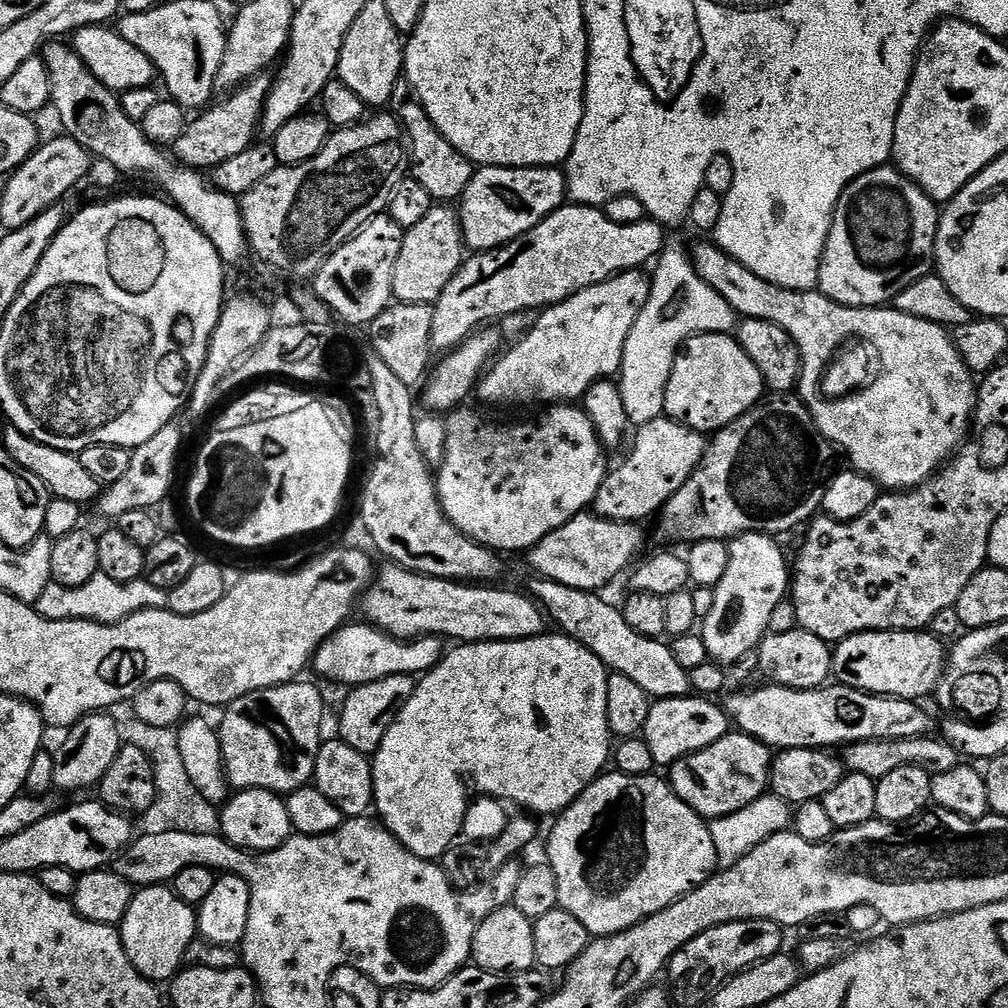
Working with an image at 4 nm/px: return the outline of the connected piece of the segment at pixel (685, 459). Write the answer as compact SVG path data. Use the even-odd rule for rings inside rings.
M665 415L639 425L635 432L632 453L605 475L596 495L594 512L604 520L644 522L647 516L655 517L665 502L692 477L708 448L705 433L695 432Z

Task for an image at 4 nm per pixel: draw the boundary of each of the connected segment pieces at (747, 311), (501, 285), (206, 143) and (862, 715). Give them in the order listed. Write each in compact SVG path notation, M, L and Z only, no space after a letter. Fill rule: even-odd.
M715 242L691 245L690 255L698 278L702 278L706 286L714 286L714 290L718 290L718 294L730 302L737 317L762 318L766 322L774 322L774 326L782 326L782 330L794 338L800 351L800 399L810 410L824 439L837 449L845 448L848 460L852 463L849 465L855 471L869 476L881 489L907 490L920 487L925 480L931 480L941 465L965 443L976 407L978 388L973 373L969 372L966 362L960 357L953 333L949 329L922 318L910 318L910 314L902 314L892 306L851 308L834 302L819 290L799 292L774 282L766 282L758 278L758 274L746 270L742 262L727 256ZM863 332L869 332L867 335L880 351L880 377L863 391L828 399L821 392L821 380L828 365L849 341L863 337Z
M569 203L557 212L551 212L538 226L534 226L517 240L490 252L477 252L465 259L433 307L430 330L433 349L454 349L473 332L493 322L500 322L496 320L528 312L531 308L543 310L551 305L561 304L566 298L598 282L606 282L619 272L634 272L643 269L643 264L651 265L666 247L664 232L665 225L658 224L651 218L633 224L610 222L603 210L587 204Z
M261 74L252 77L247 84L235 89L223 97L224 101L213 103L210 110L199 113L200 116L189 121L182 137L172 146L175 159L187 168L212 170L230 158L244 152L255 141L260 128L261 112L272 88L273 77Z
M771 682L756 688L753 692L736 692L722 707L728 719L743 735L761 740L773 750L785 748L818 748L836 750L841 746L857 744L863 740L905 740L929 735L932 729L932 716L923 708L923 703L915 700L900 700L897 696L873 696L870 692L859 692L847 688L845 684L829 683L823 688L798 690Z

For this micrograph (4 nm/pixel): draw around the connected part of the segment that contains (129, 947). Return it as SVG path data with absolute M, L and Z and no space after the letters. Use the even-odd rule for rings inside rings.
M162 884L140 888L133 895L118 931L130 962L147 980L168 982L180 971L186 950L198 936L196 914L193 905L182 902L171 887Z

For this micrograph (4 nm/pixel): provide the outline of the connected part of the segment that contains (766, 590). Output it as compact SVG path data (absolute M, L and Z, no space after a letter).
M744 532L728 544L730 566L726 566L726 574L722 574L722 582L714 590L716 597L710 614L702 620L708 655L721 666L736 664L759 649L768 632L774 606L789 595L790 564L784 561L783 550L772 540L775 539L766 532Z

